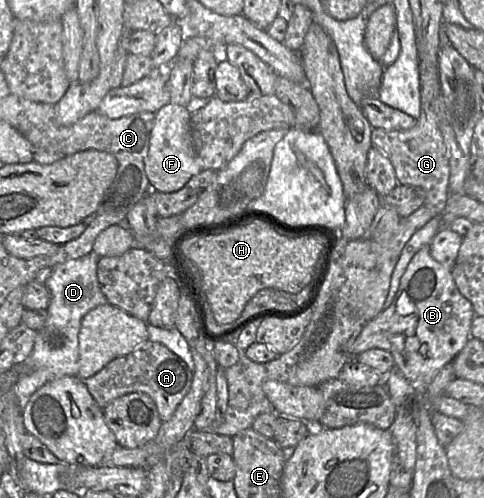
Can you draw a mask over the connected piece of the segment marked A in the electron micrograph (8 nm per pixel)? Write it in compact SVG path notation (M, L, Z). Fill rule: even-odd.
M145 341L131 353L115 358L97 374L84 380L88 391L97 404L104 409L114 399L134 392L147 394L156 404L162 422L168 421L176 408L189 392L192 385L193 373L187 364L175 353L161 343Z

